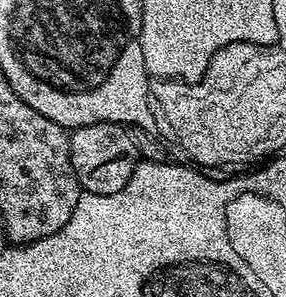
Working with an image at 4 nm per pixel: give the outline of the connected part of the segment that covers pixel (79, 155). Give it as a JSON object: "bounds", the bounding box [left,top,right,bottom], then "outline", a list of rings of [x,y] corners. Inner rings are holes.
{"bounds":[69,122,139,196],"outline":[[[111,122],[72,129],[69,132],[69,153],[75,178],[90,196],[119,194],[119,190],[127,186],[135,166],[139,163],[139,150],[135,142],[131,142],[130,129],[124,124]]]}

